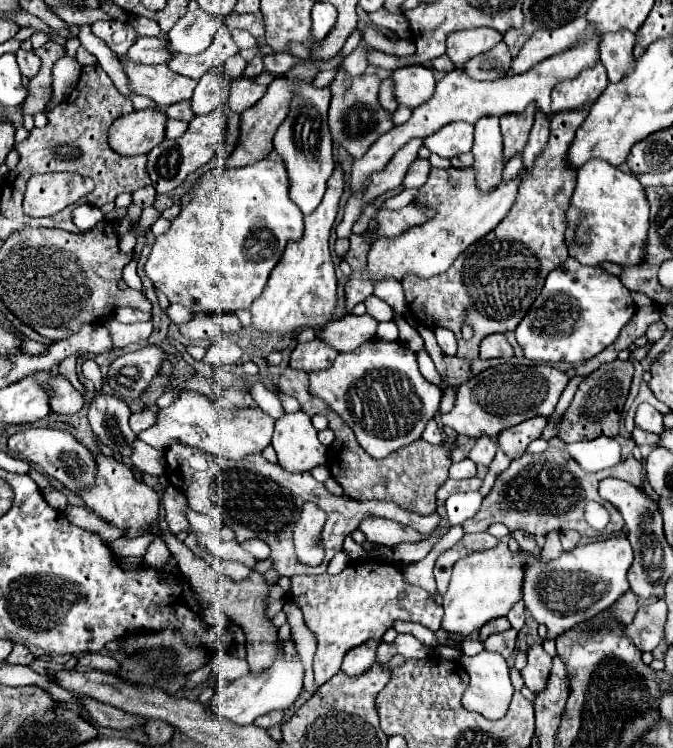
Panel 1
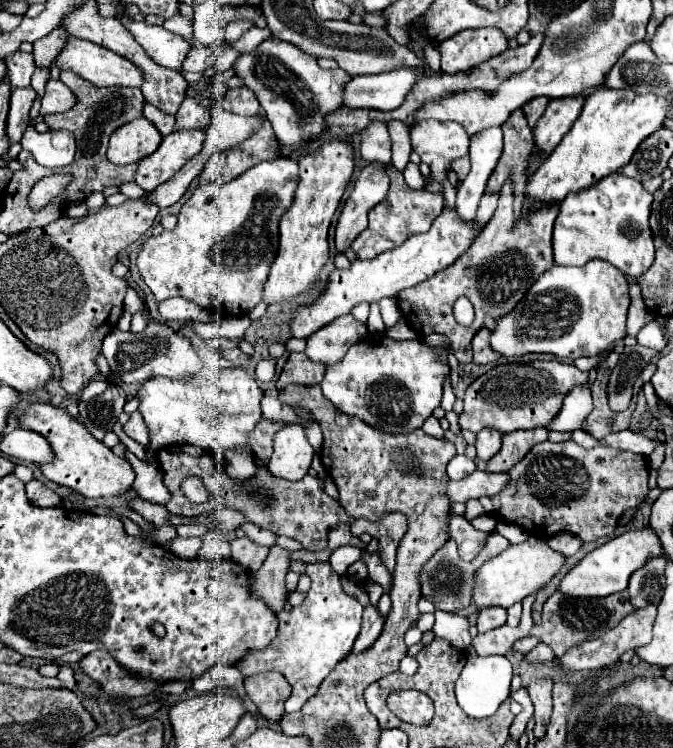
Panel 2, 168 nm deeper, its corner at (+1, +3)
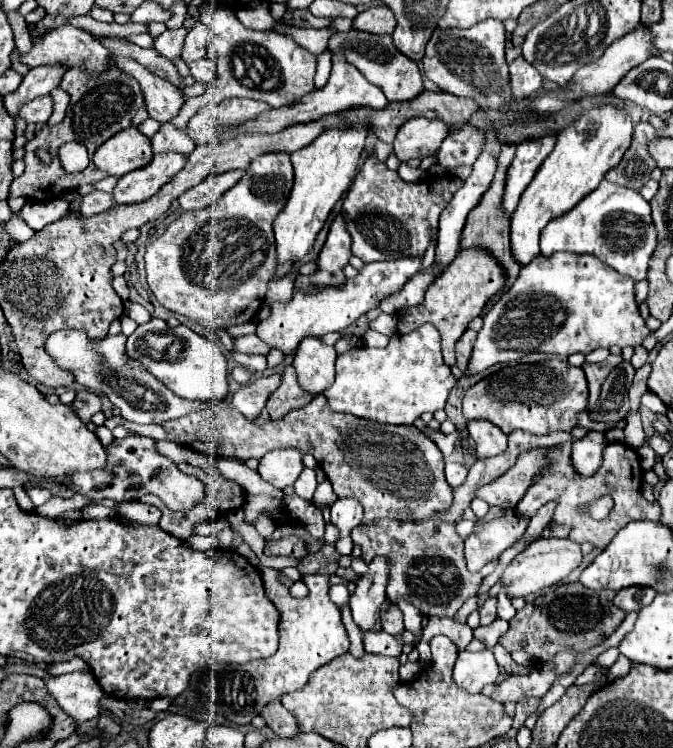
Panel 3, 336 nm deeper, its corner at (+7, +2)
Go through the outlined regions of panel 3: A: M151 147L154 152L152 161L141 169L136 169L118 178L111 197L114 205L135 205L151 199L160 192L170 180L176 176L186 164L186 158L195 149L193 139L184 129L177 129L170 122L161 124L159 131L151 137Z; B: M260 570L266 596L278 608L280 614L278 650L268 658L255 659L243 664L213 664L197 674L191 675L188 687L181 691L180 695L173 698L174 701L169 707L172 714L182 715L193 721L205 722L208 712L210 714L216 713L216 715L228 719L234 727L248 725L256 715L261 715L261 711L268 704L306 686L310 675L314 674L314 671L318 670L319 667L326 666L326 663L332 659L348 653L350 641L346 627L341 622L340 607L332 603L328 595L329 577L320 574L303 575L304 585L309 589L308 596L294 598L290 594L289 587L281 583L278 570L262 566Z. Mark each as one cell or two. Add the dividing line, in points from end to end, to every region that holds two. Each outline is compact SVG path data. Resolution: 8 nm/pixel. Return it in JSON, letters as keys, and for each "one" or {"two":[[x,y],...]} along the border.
{"A":{"two":[[154,154],[173,150],[179,152],[185,158]]},"B":"one"}

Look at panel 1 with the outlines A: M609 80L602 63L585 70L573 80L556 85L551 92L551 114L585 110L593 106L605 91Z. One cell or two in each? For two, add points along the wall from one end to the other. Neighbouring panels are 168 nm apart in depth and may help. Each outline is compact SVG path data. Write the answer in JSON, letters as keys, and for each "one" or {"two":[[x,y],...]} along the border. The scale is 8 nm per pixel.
{"A":"one"}

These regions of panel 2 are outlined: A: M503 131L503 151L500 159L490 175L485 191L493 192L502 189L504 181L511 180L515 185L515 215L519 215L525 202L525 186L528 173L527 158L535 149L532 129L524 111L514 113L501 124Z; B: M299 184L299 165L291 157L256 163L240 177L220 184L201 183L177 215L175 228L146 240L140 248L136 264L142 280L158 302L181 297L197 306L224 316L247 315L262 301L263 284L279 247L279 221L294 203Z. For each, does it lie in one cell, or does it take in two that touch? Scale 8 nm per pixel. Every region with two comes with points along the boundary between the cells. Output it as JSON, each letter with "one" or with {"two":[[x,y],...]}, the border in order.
{"A":"one","B":"one"}

